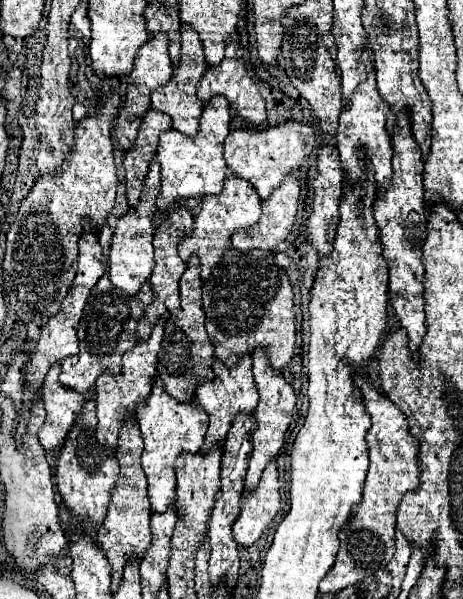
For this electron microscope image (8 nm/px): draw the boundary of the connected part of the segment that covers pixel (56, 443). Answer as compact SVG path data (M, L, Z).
M52 365L40 389L46 409L46 421L38 433L38 439L46 453L56 453L62 449L68 433L72 431L86 403L80 393L60 385L58 373L60 373L60 365Z

